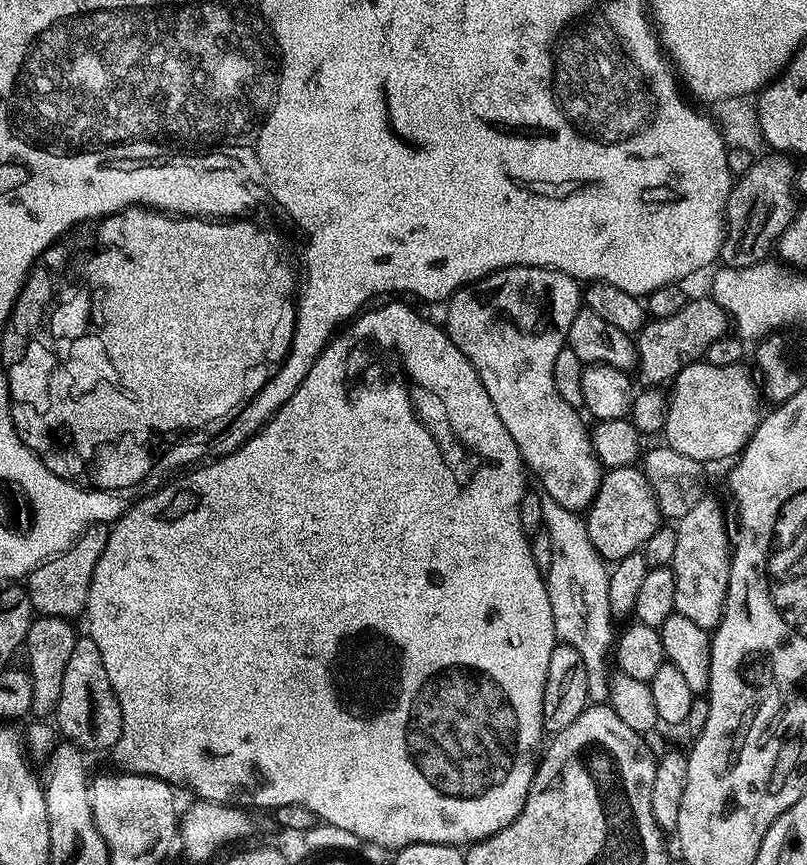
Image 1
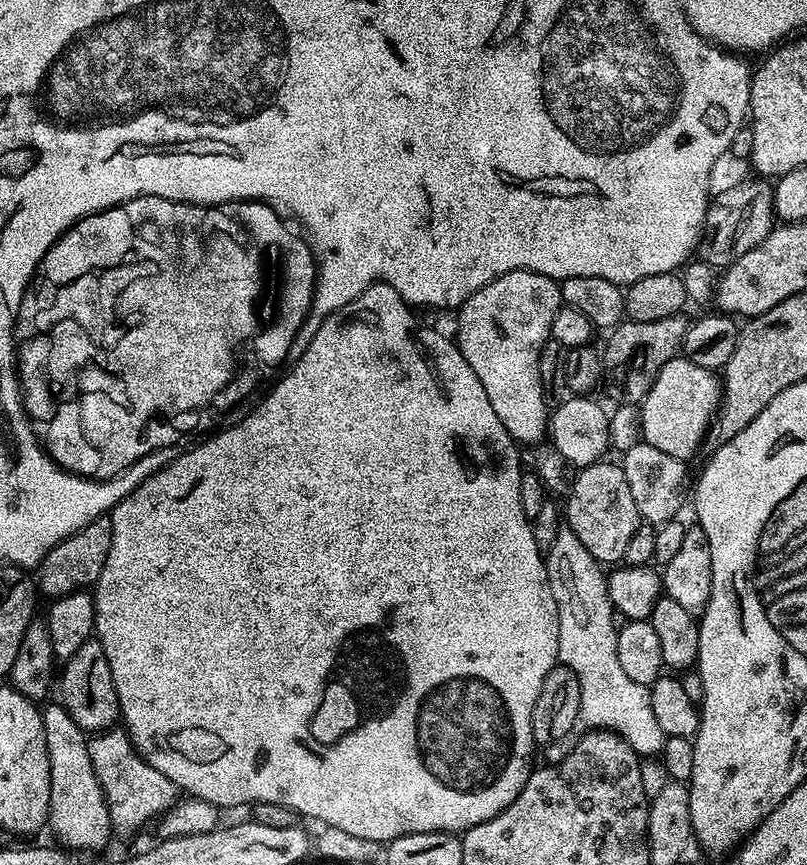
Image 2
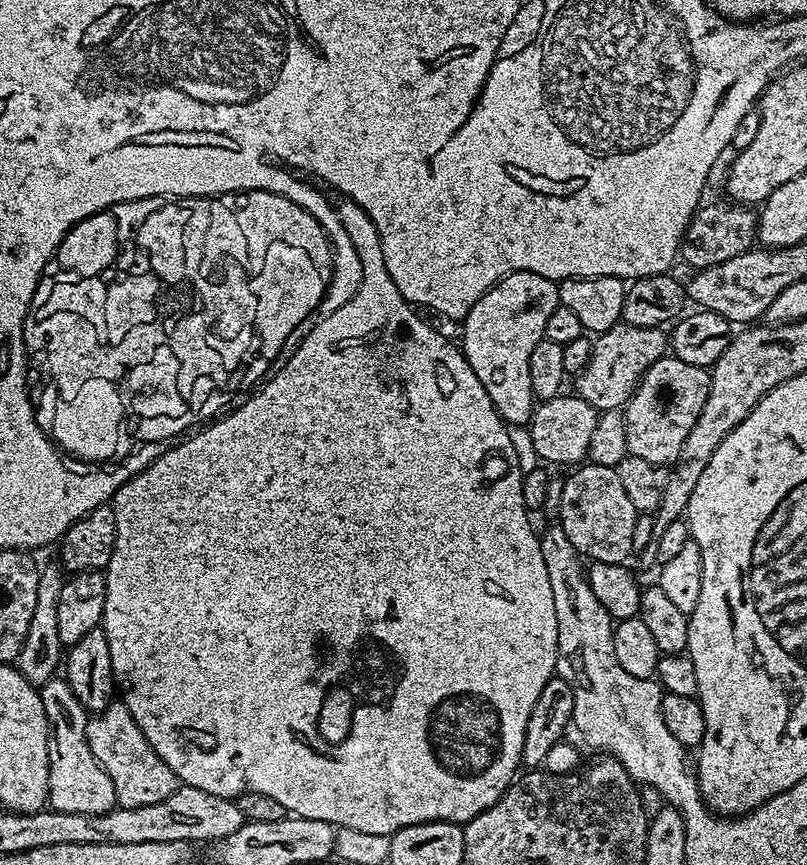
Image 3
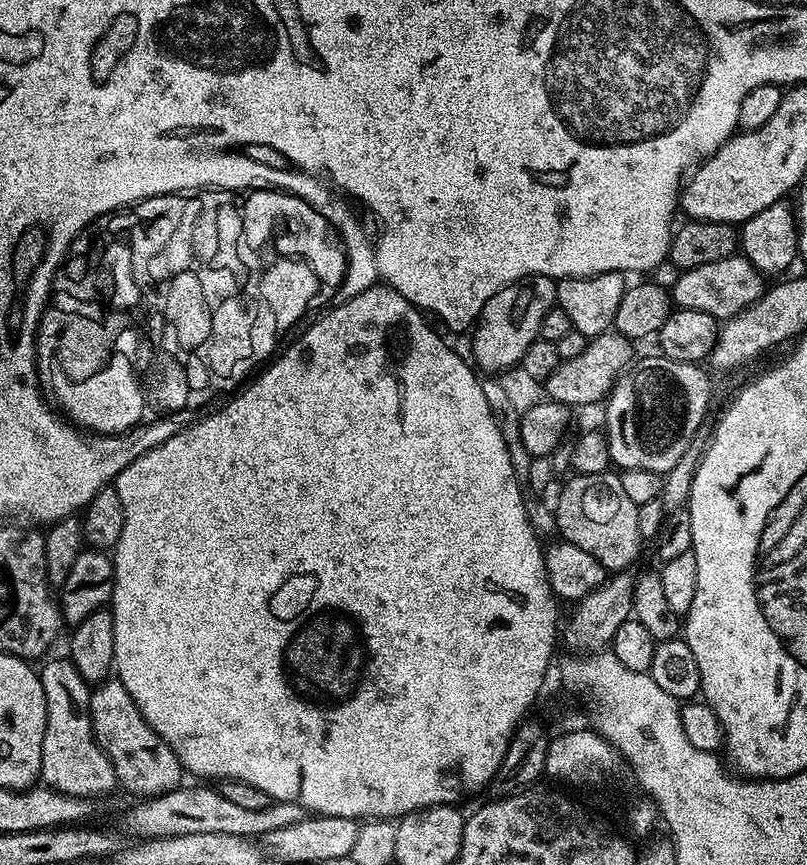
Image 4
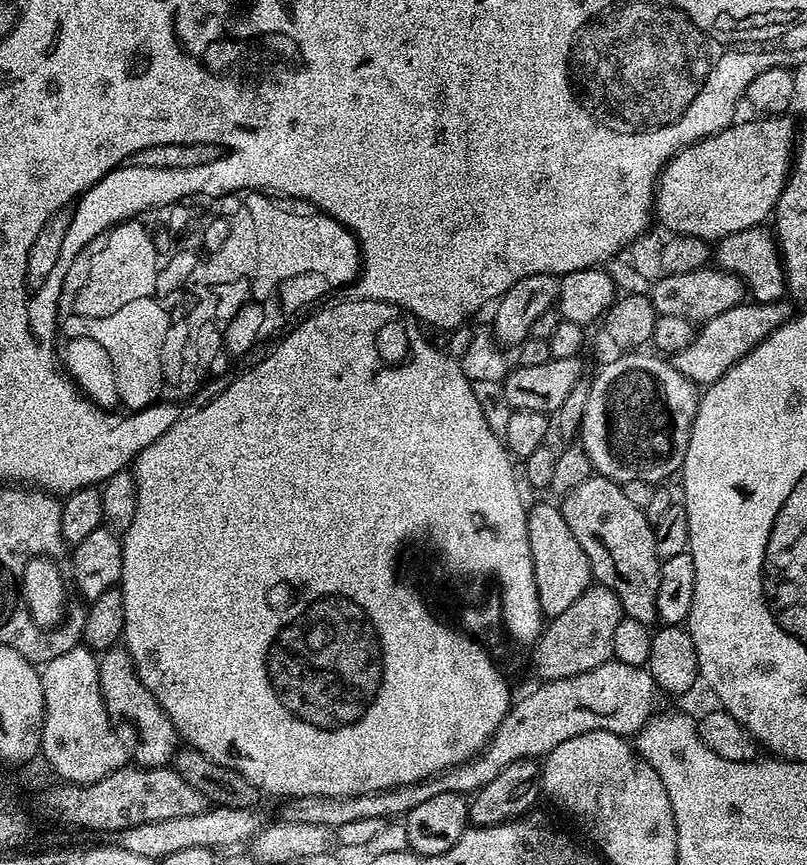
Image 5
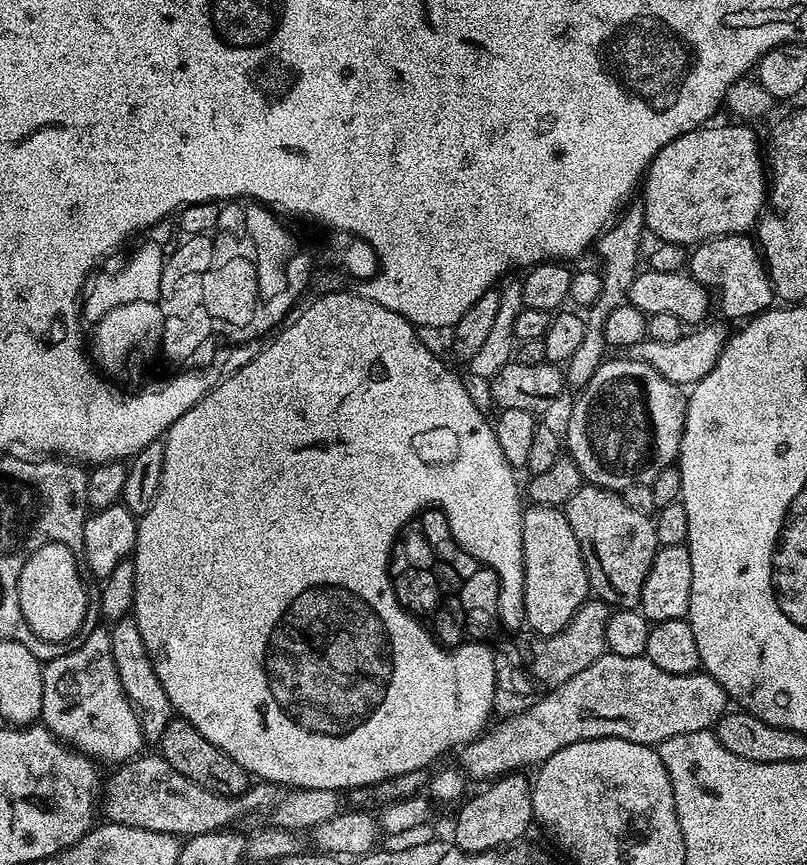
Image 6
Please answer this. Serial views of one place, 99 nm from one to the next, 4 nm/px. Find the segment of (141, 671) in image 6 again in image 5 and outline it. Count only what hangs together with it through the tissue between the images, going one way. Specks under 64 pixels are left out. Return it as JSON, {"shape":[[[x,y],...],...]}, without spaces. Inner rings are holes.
{"shape":[[[122,646],[108,648],[102,652],[99,662],[98,682],[108,716],[121,729],[129,728],[130,731],[136,732],[136,741],[131,741],[130,744],[131,759],[142,768],[162,768],[171,765],[178,752],[176,727],[174,722],[170,722],[162,706],[158,706],[154,694],[150,694],[150,690],[142,686],[128,651]]]}

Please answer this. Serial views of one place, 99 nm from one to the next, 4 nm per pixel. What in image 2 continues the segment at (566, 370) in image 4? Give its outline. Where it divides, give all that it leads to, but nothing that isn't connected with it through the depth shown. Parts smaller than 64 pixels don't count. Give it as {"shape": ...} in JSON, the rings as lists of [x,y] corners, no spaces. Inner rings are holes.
{"shape":[[[681,314],[662,318],[659,322],[634,322],[625,319],[611,329],[608,345],[602,348],[602,359],[607,379],[612,379],[620,388],[628,388],[623,399],[629,404],[639,405],[644,393],[652,388],[656,376],[666,362],[677,359],[684,347],[684,335],[690,323],[689,317]]]}

